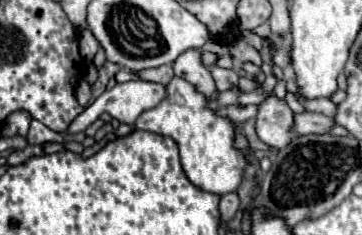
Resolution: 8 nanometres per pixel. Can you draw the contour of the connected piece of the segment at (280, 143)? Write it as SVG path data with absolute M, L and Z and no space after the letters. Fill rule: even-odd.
M275 93L269 95L269 98L259 105L257 135L263 143L267 143L269 147L275 147L275 149L287 147L295 137L293 111Z

